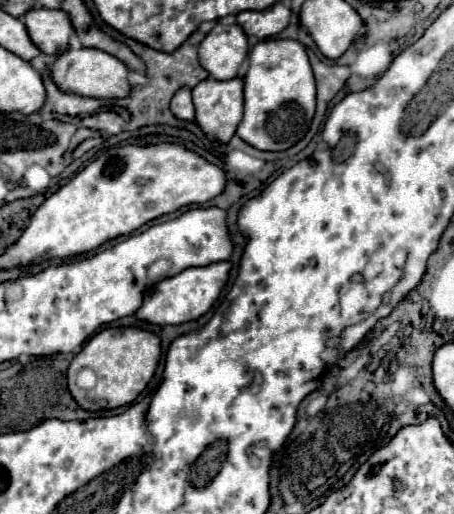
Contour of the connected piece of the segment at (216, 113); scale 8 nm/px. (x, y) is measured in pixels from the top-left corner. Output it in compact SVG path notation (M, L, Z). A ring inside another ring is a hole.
M207 77L193 89L193 105L195 105L195 121L205 133L205 137L225 145L229 143L231 135L235 133L243 117L243 81L239 77L229 81L217 81L213 77Z

